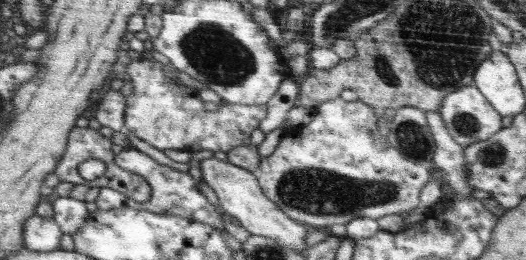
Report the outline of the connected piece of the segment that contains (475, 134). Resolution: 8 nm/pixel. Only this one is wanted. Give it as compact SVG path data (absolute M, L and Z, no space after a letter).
M473 83L450 93L442 100L439 114L448 126L449 132L466 147L486 141L494 133L506 129L506 116L498 113L485 95Z

